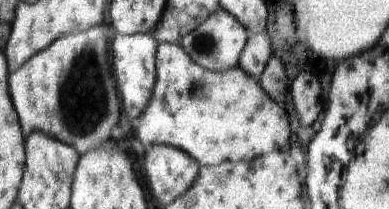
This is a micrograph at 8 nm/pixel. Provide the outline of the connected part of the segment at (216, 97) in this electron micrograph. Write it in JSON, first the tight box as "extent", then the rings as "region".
{"extent":[132,43,290,166],"region":[[[157,43],[156,64],[156,84],[154,84],[154,88],[152,89],[149,105],[132,124],[132,126],[134,126],[134,136],[138,138],[138,142],[140,142],[144,148],[149,149],[152,145],[168,145],[188,153],[188,156],[191,156],[199,166],[218,166],[218,164],[222,164],[222,162],[226,162],[226,160],[244,160],[244,162],[252,162],[256,156],[262,156],[262,154],[272,152],[272,150],[284,150],[284,146],[288,144],[288,136],[290,136],[290,126],[288,126],[288,124],[290,124],[290,122],[288,122],[286,110],[284,110],[280,104],[276,104],[272,98],[268,98],[266,92],[264,92],[264,89],[260,86],[259,81],[255,81],[251,76],[248,76],[240,67],[236,66],[225,71],[211,71],[207,68],[202,68],[202,66],[196,64],[188,54],[186,54],[184,47],[178,43]]]}

